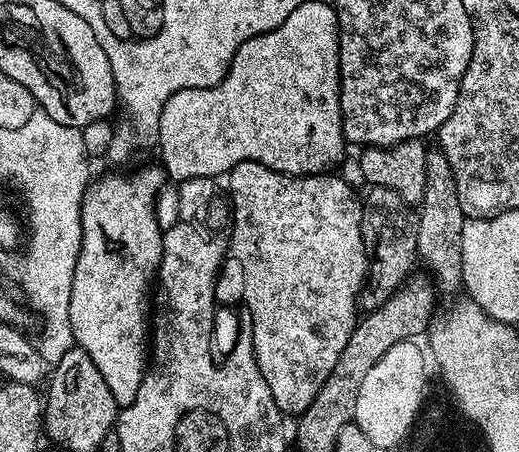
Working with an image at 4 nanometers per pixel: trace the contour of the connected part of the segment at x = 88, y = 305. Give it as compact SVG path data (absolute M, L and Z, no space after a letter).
M153 163L133 173L112 173L97 181L95 178L82 199L82 247L74 267L74 287L70 287L72 340L94 359L94 367L106 379L106 387L110 387L110 395L114 395L120 407L134 403L150 360L150 294L160 272L164 250L162 224L156 218L156 196L164 181L164 166Z

